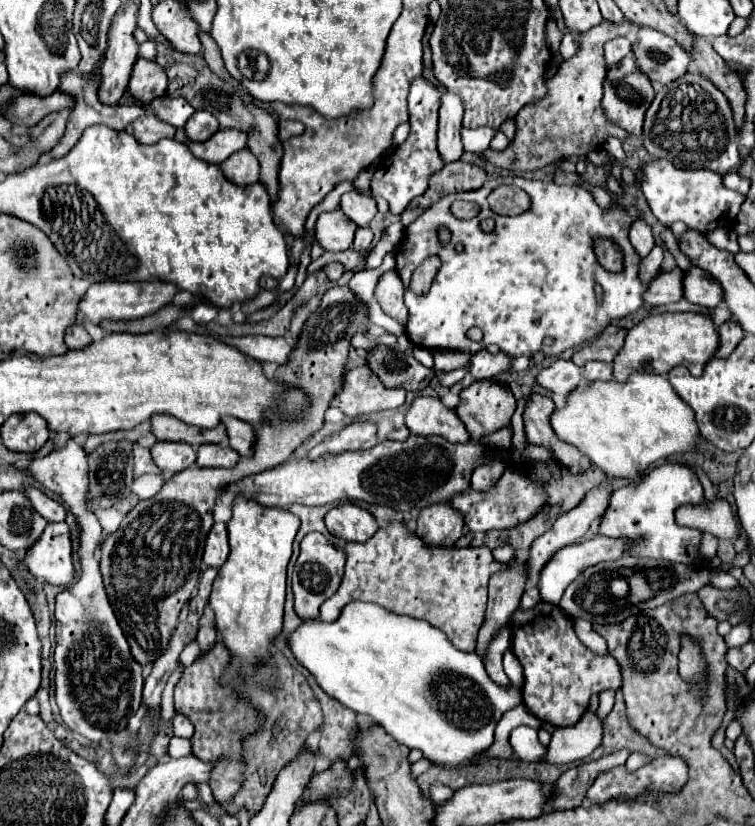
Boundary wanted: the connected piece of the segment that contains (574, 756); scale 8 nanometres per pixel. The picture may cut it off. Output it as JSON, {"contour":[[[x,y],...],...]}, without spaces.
{"contour":[[[586,712],[576,726],[556,728],[548,744],[544,762],[570,764],[588,758],[602,742],[602,722],[594,712]]]}

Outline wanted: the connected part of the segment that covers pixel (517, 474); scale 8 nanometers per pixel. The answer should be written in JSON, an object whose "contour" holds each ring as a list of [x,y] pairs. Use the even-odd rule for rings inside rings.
{"contour":[[[508,466],[506,472],[500,476],[500,480],[486,492],[478,492],[474,488],[468,488],[468,490],[464,490],[448,500],[448,504],[464,516],[466,526],[472,532],[506,530],[506,528],[520,526],[520,524],[528,522],[530,518],[534,518],[546,506],[546,502],[548,502],[548,494],[546,494],[544,486],[534,484],[524,474],[524,470],[520,466]]]}

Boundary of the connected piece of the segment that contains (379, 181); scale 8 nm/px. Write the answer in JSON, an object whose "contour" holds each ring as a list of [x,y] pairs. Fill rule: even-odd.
{"contour":[[[416,78],[410,86],[408,96],[408,112],[410,112],[410,136],[390,158],[388,168],[378,168],[372,178],[372,196],[382,196],[390,204],[392,214],[402,214],[410,200],[424,194],[428,188],[428,178],[444,166],[442,156],[438,154],[436,134],[438,134],[438,108],[440,108],[440,92],[434,84],[424,78]]]}

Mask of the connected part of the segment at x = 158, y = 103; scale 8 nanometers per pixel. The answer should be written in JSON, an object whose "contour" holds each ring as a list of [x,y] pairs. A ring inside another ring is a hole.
{"contour":[[[168,94],[164,98],[156,98],[154,102],[142,104],[142,106],[152,108],[160,120],[170,122],[176,128],[182,128],[186,124],[186,120],[194,114],[194,108],[184,98],[174,98]]]}

